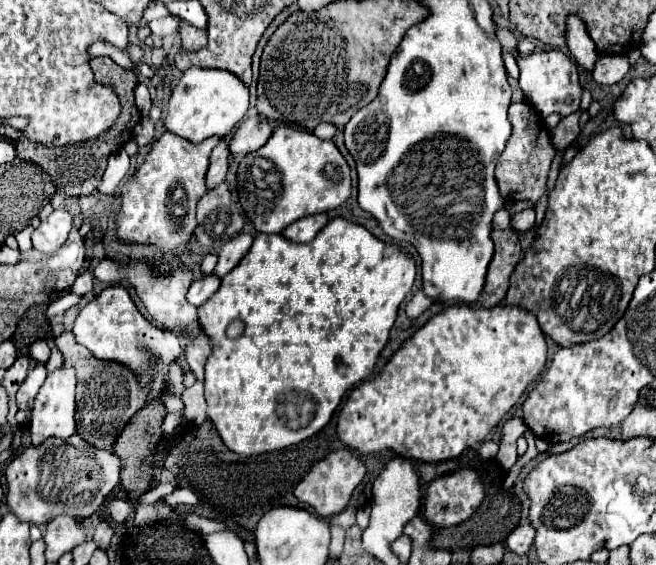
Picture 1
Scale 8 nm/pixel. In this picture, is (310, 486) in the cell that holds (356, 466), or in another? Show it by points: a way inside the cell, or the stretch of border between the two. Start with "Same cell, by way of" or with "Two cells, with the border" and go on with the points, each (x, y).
Same cell, by way of (333, 480)

